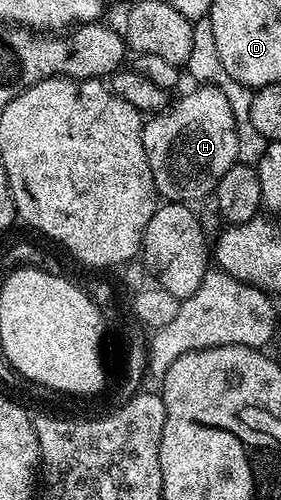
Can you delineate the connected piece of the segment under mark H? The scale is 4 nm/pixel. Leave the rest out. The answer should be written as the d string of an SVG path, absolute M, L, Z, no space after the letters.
M204 84L194 86L187 96L182 96L178 101L171 103L162 109L161 112L151 115L149 119L142 125L142 141L144 142L144 154L148 154L148 166L152 170L152 178L154 179L154 187L161 199L166 202L195 202L194 200L202 200L211 195L214 187L220 182L220 178L224 178L224 174L228 174L231 166L238 163L238 135L236 134L236 118L232 118L232 106L228 106L228 98L224 98L224 94L219 88L213 84Z

